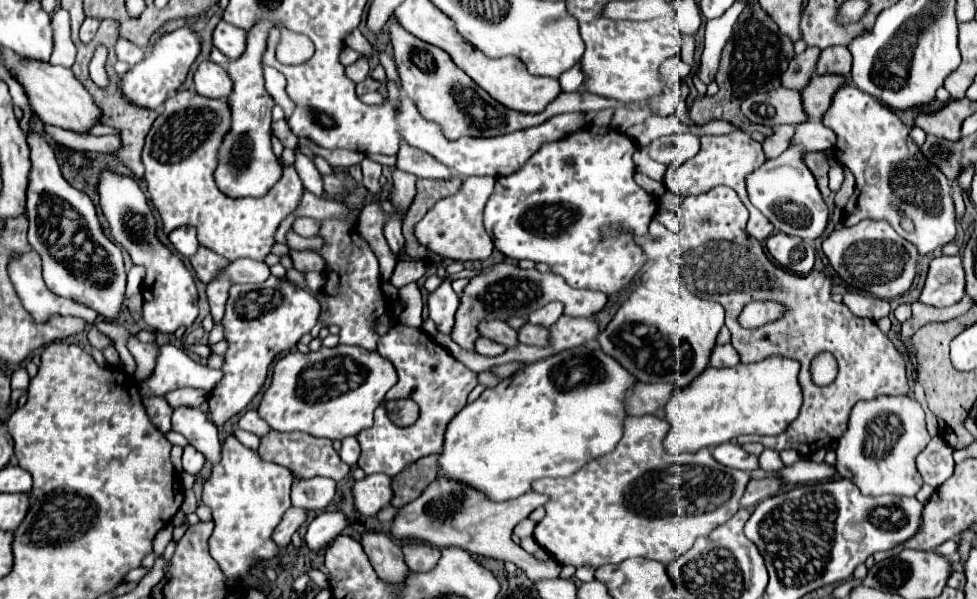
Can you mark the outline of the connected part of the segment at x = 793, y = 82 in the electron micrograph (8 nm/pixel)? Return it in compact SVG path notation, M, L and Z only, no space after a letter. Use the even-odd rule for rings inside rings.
M808 47L802 55L796 55L794 61L790 61L790 69L782 75L782 85L786 89L802 91L816 73L818 57L820 57L820 49L814 47Z

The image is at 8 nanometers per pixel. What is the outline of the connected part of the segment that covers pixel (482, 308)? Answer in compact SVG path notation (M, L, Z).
M500 263L496 267L486 269L484 275L470 279L466 285L460 307L456 313L456 325L452 339L468 351L474 351L474 341L478 337L476 325L482 319L502 319L508 321L510 317L528 317L532 311L544 307L550 301L562 301L564 303L564 315L570 317L594 317L604 305L606 305L606 295L600 291L584 291L584 289L574 289L570 287L564 277L554 275L554 273L540 273L536 269L524 271L514 265Z

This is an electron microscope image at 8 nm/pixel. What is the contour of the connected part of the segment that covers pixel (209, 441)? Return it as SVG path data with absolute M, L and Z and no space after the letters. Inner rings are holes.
M176 407L172 413L172 429L176 433L182 433L190 445L194 445L200 453L204 453L208 461L218 463L222 449L218 429L204 411L190 407Z

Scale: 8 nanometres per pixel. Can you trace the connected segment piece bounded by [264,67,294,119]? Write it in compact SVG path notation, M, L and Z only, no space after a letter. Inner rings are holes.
M266 67L264 79L266 79L266 91L270 91L270 95L274 95L274 101L284 109L286 119L290 119L290 115L294 113L294 101L286 95L284 75L272 67Z

